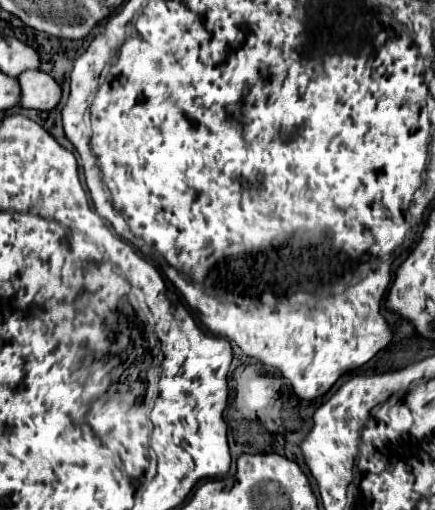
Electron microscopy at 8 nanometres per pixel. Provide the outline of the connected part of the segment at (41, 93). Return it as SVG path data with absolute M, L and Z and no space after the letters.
M24 70L16 76L20 84L20 106L36 110L52 110L60 100L60 84L40 70Z

